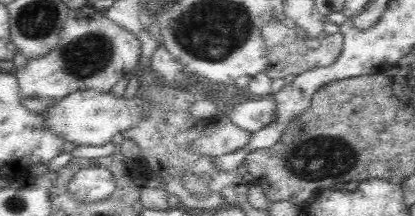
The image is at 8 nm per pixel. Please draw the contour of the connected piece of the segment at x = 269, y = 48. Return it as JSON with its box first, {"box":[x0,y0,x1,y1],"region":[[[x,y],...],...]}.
{"box":[261,21,344,80],"region":[[[285,21],[265,23],[261,29],[261,38],[265,45],[267,61],[267,66],[263,72],[272,80],[284,78],[286,75],[297,76],[322,65],[330,65],[340,57],[344,45],[344,34],[340,31],[336,35],[327,35],[320,47],[316,49],[307,48],[304,40],[296,36],[295,26]]]}

